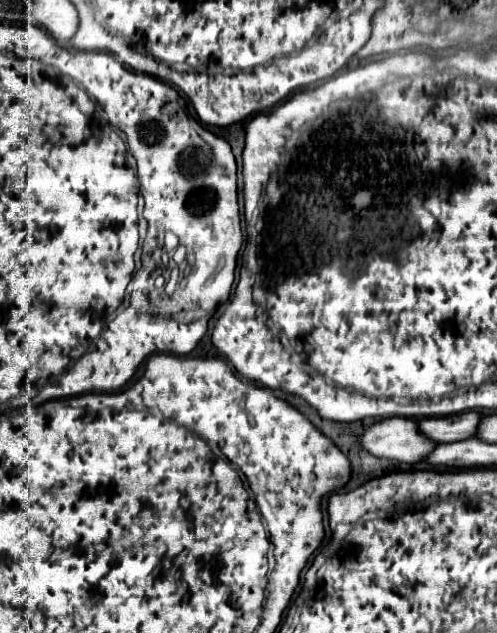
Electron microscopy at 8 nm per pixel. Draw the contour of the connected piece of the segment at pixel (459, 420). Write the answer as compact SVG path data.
M467 411L451 417L435 417L435 419L421 419L419 429L437 443L453 443L471 439L477 435L477 427L481 423L481 413Z

